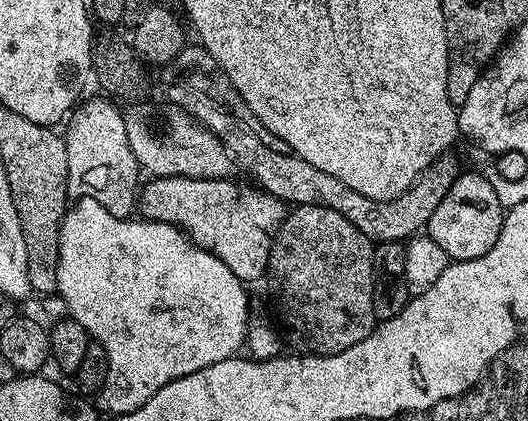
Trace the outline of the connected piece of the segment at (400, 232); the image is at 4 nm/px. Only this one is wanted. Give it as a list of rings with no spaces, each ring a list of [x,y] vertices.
[[[221,108],[216,109],[210,112],[209,119],[207,119],[209,129],[220,138],[229,153],[232,154],[234,163],[240,169],[242,166],[251,177],[257,178],[253,180],[260,189],[266,190],[271,196],[289,204],[293,202],[291,201],[293,190],[297,190],[301,186],[301,191],[298,192],[296,198],[298,203],[331,204],[333,208],[341,211],[347,220],[351,220],[351,224],[355,224],[355,228],[359,228],[359,232],[363,232],[363,236],[367,236],[374,244],[405,242],[418,232],[424,231],[431,220],[431,212],[435,212],[435,208],[439,208],[439,200],[443,200],[443,196],[447,196],[451,184],[455,184],[458,174],[463,170],[460,160],[453,155],[453,152],[446,152],[440,158],[435,159],[415,179],[413,187],[408,192],[400,194],[398,198],[392,198],[390,202],[376,202],[347,189],[342,189],[341,194],[336,194],[333,189],[338,189],[339,183],[331,176],[319,173],[311,164],[307,164],[299,157],[294,157],[292,153],[286,152],[284,149],[281,149],[282,151],[272,150],[271,147],[264,146],[251,131],[245,130],[249,128],[238,123],[232,113]]]

